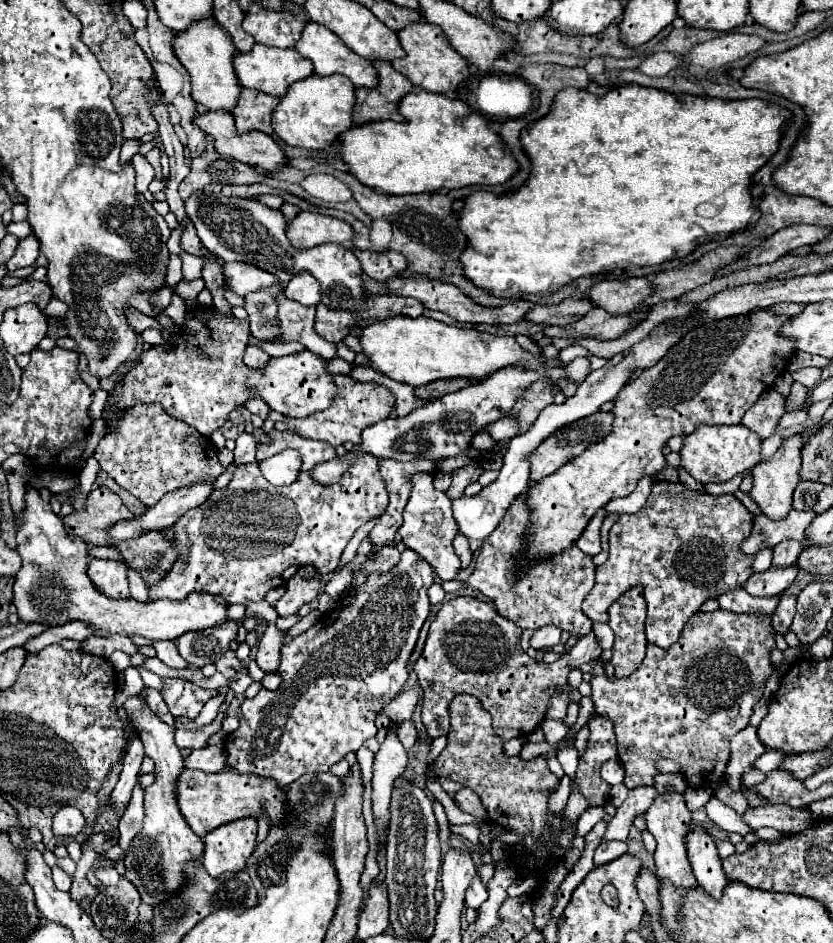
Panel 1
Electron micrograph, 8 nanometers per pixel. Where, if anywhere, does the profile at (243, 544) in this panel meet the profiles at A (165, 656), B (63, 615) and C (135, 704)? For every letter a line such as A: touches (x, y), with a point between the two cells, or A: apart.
A: apart
B: touches (191, 593)
C: apart

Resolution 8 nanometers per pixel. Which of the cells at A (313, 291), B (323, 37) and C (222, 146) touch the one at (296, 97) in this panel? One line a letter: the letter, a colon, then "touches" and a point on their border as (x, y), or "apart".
A: apart
B: touches (339, 74)
C: touches (277, 140)

